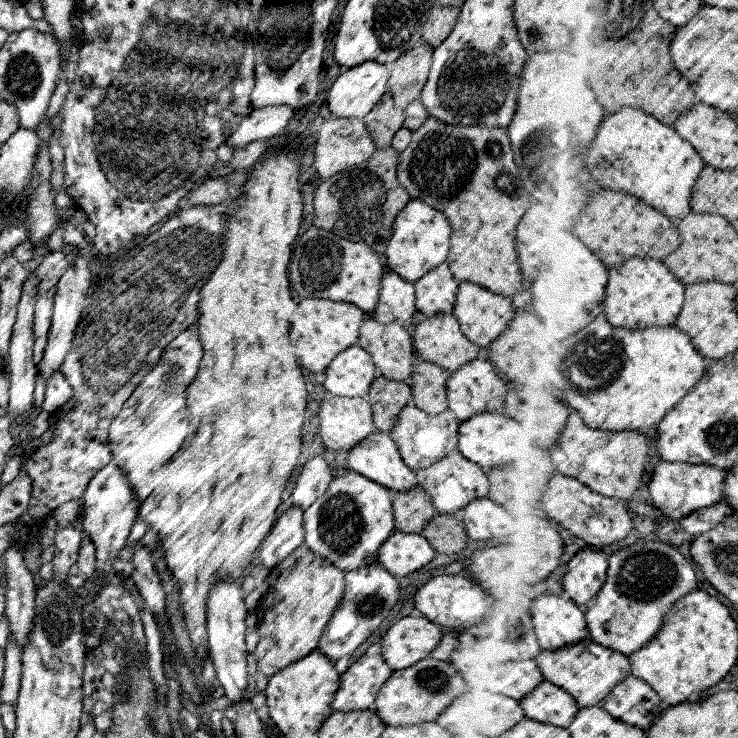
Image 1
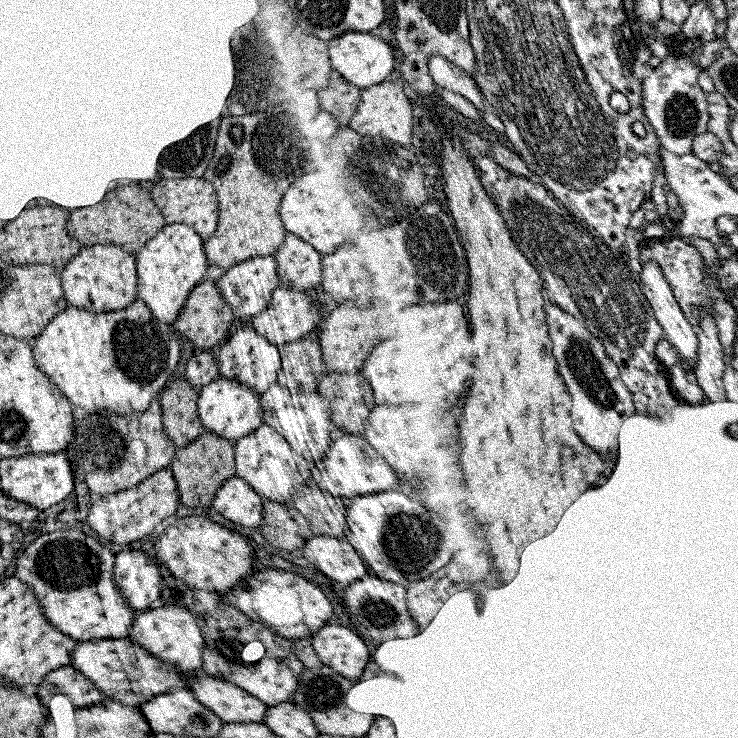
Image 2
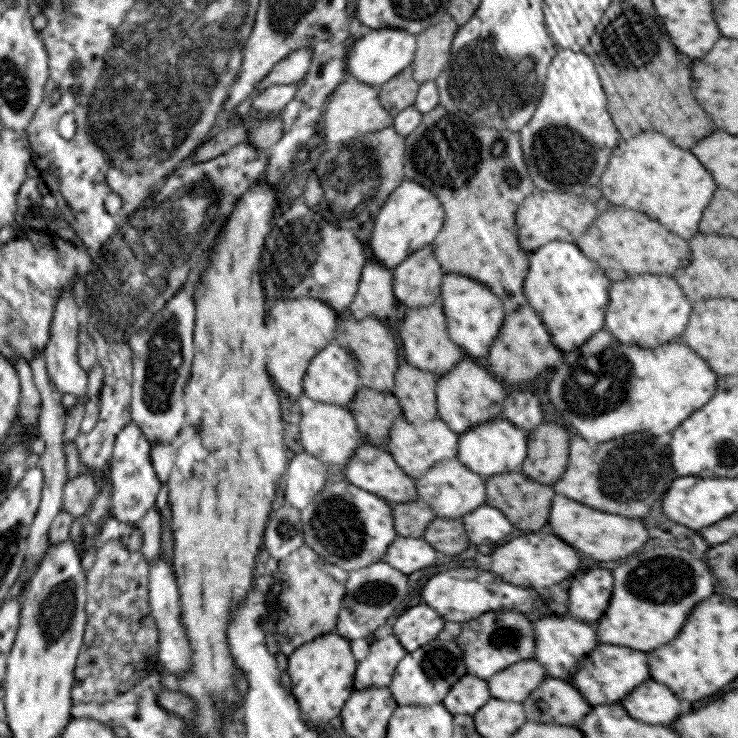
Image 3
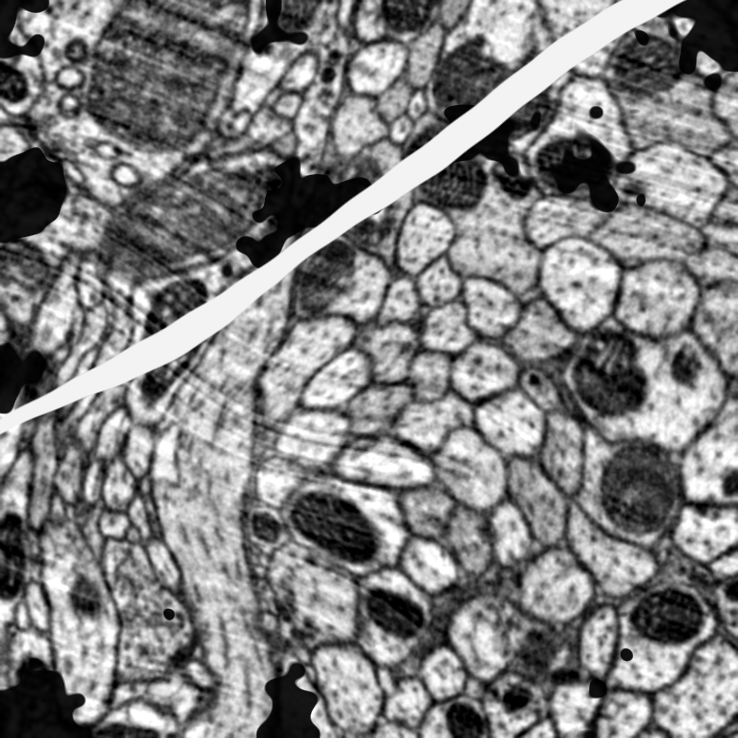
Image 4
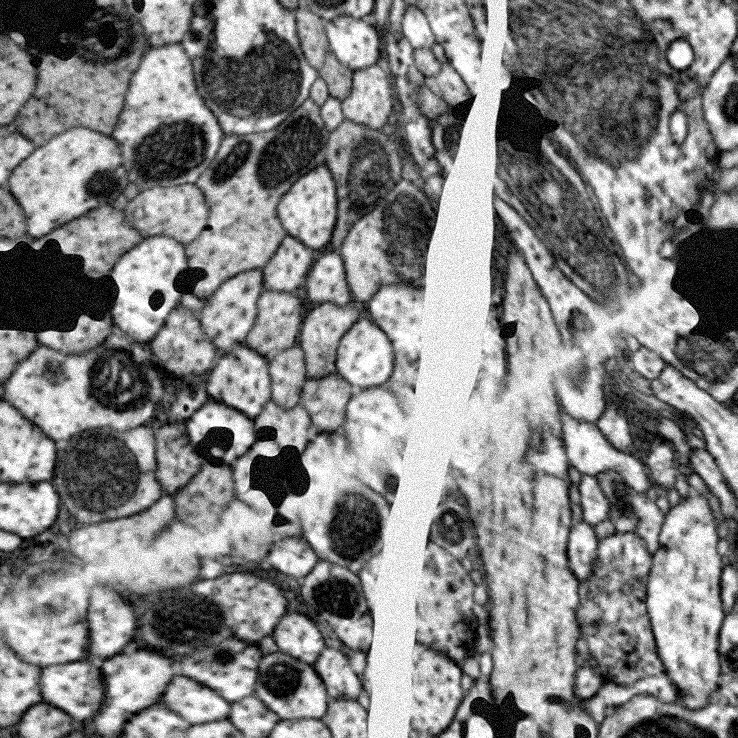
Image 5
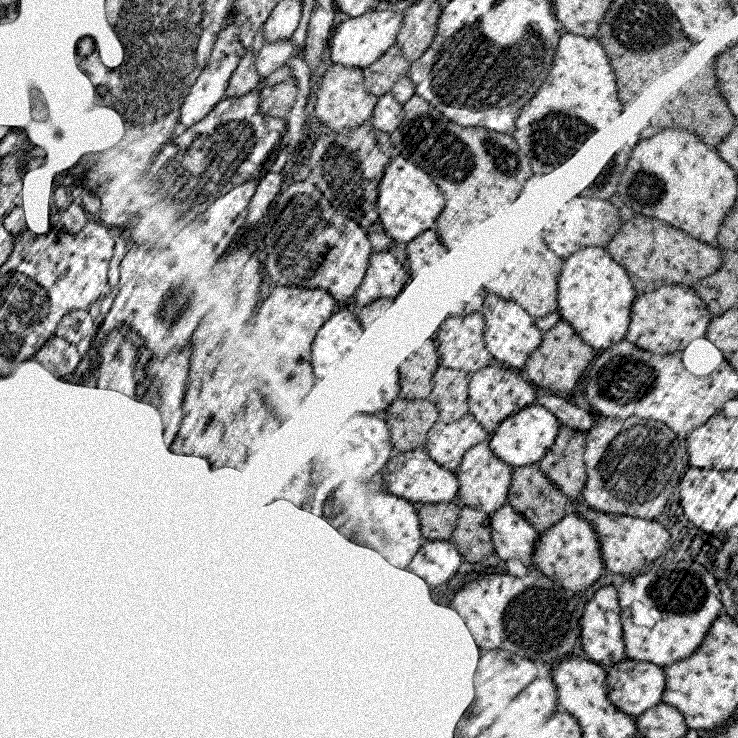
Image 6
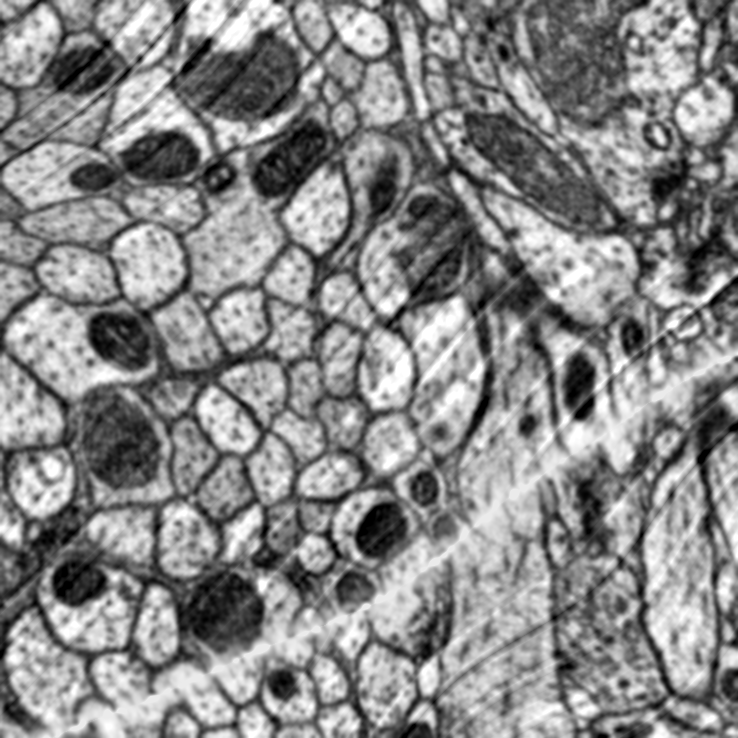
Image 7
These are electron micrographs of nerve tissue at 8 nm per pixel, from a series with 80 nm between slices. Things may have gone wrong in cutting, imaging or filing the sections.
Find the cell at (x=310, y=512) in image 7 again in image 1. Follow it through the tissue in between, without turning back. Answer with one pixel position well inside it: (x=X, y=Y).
(x=412, y=510)

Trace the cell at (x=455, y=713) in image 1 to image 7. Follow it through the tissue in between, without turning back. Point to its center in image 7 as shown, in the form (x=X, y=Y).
(x=257, y=727)

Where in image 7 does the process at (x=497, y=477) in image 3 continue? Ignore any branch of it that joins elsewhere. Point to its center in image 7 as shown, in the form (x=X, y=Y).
(x=229, y=487)

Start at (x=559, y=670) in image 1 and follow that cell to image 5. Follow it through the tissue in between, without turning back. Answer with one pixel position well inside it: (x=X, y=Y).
(x=73, y=686)

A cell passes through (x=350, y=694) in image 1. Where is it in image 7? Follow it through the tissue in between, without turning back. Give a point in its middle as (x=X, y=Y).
(x=332, y=684)

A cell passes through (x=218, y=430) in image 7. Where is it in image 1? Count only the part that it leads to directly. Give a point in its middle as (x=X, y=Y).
(x=489, y=440)

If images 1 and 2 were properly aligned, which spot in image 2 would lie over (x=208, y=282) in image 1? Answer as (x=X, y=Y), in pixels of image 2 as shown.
(x=536, y=269)

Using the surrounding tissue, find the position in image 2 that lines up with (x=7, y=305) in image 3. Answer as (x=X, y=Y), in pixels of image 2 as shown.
(x=714, y=293)

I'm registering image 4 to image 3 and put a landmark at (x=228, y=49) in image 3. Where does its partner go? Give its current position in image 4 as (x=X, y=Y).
(x=230, y=61)

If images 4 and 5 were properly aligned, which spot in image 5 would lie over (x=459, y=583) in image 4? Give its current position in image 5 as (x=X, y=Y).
(x=273, y=565)

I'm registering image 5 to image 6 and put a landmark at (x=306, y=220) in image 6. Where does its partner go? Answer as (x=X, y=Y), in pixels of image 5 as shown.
(x=398, y=222)

